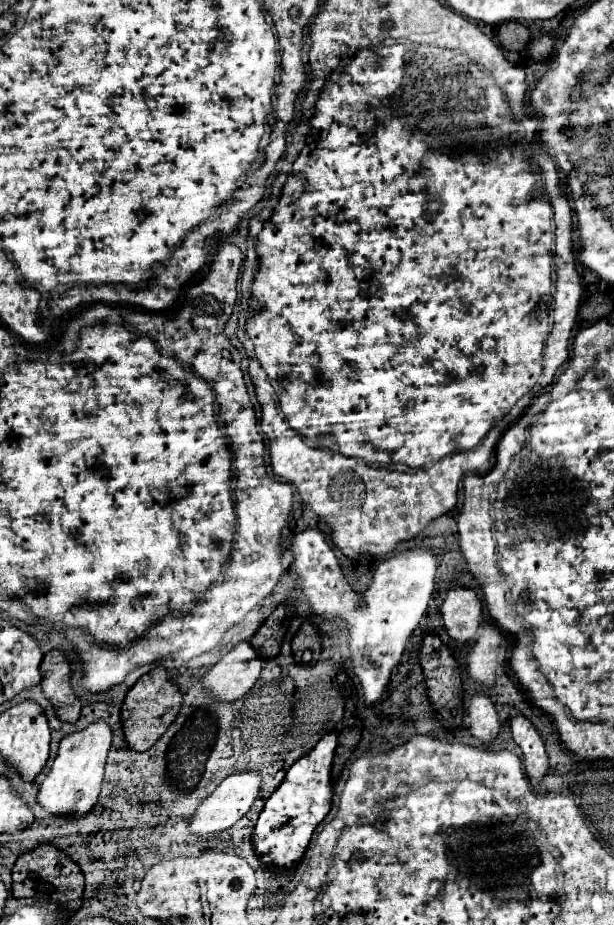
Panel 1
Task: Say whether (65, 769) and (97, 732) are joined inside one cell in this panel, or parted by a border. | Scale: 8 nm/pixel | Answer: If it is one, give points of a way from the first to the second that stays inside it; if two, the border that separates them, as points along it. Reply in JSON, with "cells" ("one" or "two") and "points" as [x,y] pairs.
{"cells":"one","points":[[88,754]]}

